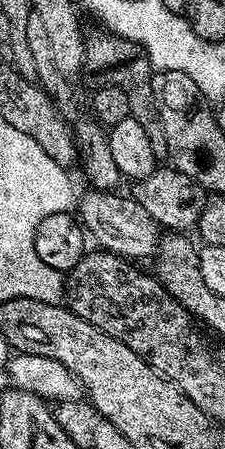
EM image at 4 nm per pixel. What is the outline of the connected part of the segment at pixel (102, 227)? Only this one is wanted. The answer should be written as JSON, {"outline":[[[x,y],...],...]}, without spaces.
{"outline":[[[87,190],[79,200],[78,219],[81,221],[86,235],[96,240],[98,247],[104,252],[117,254],[124,260],[139,262],[148,256],[154,257],[159,251],[161,229],[159,223],[149,218],[145,206],[141,206],[130,195],[115,196],[111,190]]]}

